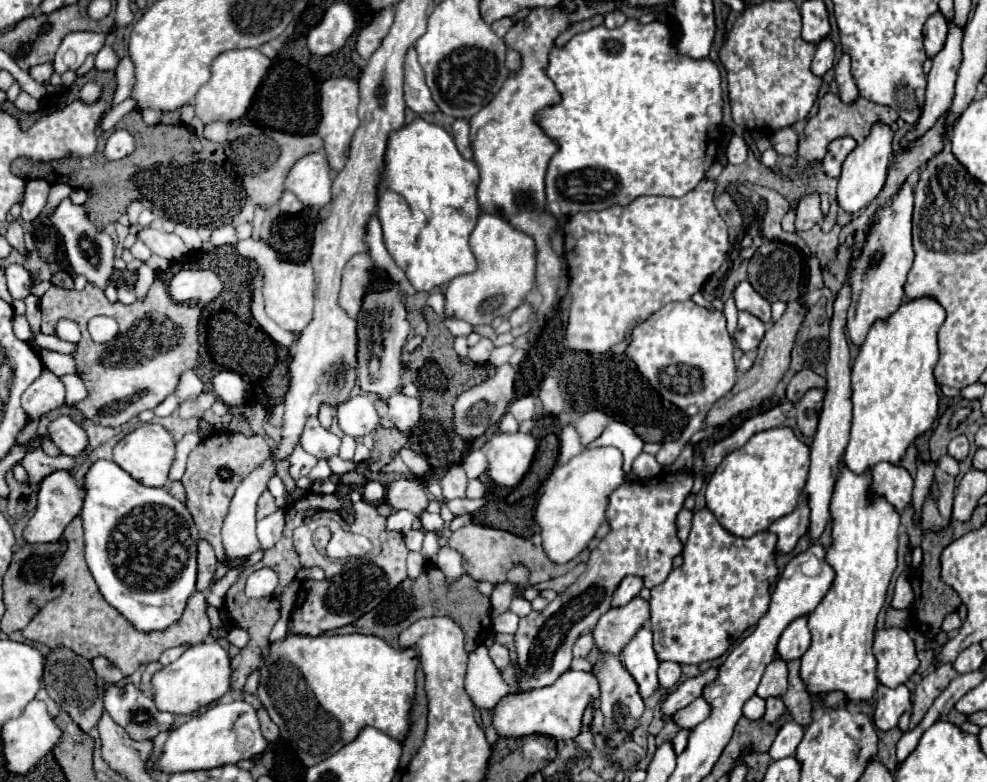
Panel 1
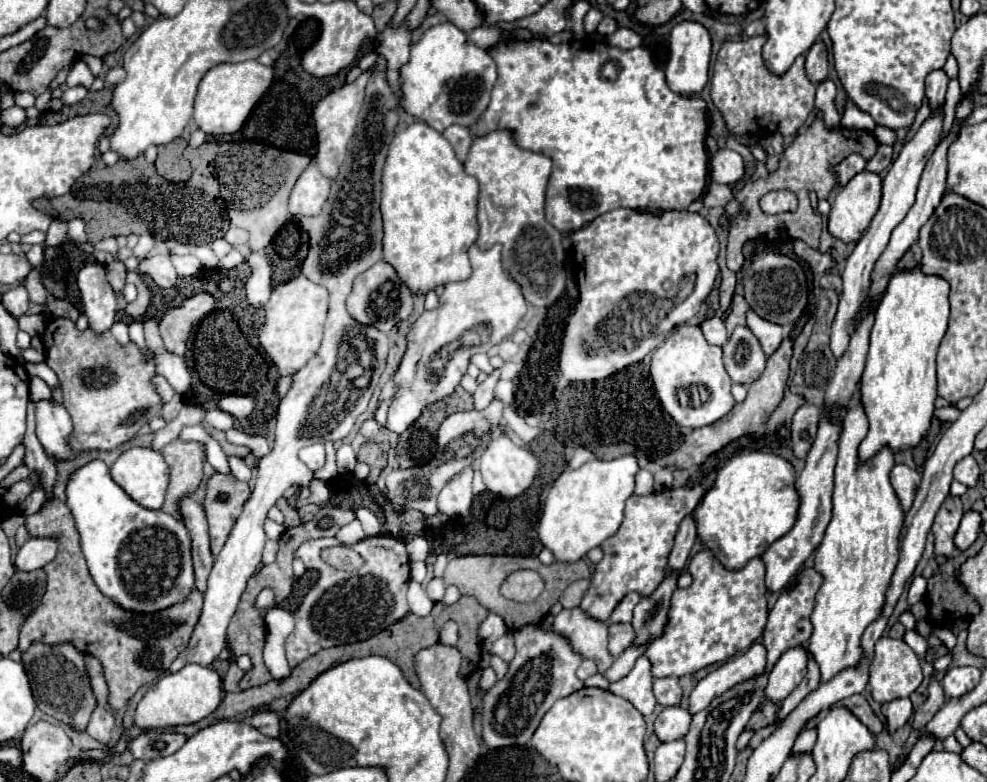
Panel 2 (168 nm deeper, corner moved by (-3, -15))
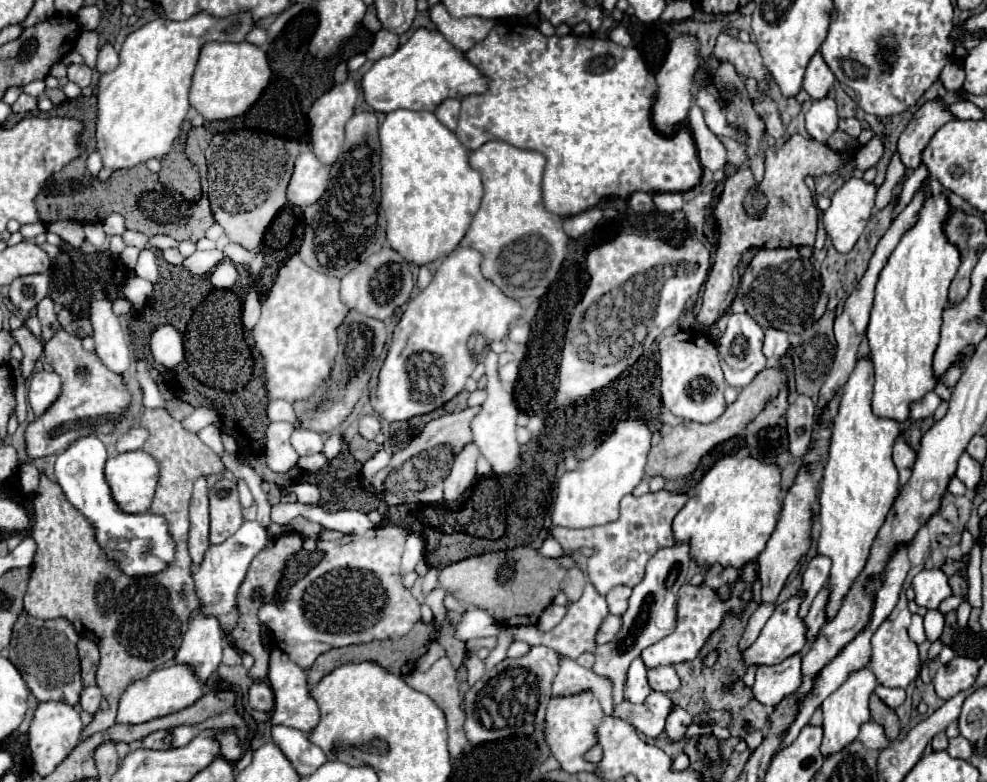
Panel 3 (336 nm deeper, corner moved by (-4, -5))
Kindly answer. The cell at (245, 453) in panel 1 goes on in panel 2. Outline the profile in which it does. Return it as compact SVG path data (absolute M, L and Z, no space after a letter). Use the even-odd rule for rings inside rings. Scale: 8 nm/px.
M213 475L207 481L207 497L205 497L205 513L209 521L209 537L211 537L211 553L217 555L225 545L237 515L241 513L243 503L249 499L249 485L241 483L227 475Z

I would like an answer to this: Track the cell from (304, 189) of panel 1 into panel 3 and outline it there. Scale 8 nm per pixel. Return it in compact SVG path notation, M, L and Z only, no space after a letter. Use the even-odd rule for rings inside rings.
M302 151L296 159L294 173L288 185L288 201L298 207L308 207L322 197L328 183L328 167L322 165L312 151Z

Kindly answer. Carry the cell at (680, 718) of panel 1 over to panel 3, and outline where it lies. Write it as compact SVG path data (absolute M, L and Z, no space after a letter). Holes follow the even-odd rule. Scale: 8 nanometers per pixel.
M652 691L642 705L622 701L620 705L614 707L612 715L630 721L646 737L658 737L664 731L666 719L672 713L672 709L674 709L674 703L668 699L666 693Z

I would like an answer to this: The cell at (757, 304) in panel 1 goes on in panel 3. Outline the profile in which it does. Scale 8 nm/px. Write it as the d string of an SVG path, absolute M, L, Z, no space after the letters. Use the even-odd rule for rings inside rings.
M768 327L766 329L766 339L764 339L764 355L768 359L778 359L782 357L786 351L788 351L788 335L780 329L774 329L774 327Z

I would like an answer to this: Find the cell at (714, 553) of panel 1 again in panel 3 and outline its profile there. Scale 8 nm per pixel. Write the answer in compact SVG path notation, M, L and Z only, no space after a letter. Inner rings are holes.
M710 565L706 569L702 585L684 583L678 591L678 625L676 625L672 635L664 637L662 641L658 641L658 643L654 643L654 645L650 645L642 651L644 663L648 667L660 667L660 665L676 665L676 663L692 661L692 659L698 657L700 649L706 645L712 631L716 631L728 615L740 617L744 613L744 607L746 607L746 601L742 599L742 593L752 589L752 583L748 583L740 577L742 569L744 567L740 567L740 569L726 567L724 569L722 565ZM722 587L732 587L728 599L722 599L718 595L718 591Z

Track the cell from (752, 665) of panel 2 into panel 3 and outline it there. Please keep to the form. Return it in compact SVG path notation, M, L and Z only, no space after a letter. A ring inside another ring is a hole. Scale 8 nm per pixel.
M790 597L786 603L778 605L772 617L766 621L758 639L742 651L744 665L776 665L786 657L802 651L806 645L804 639L804 621L798 617L800 597Z

